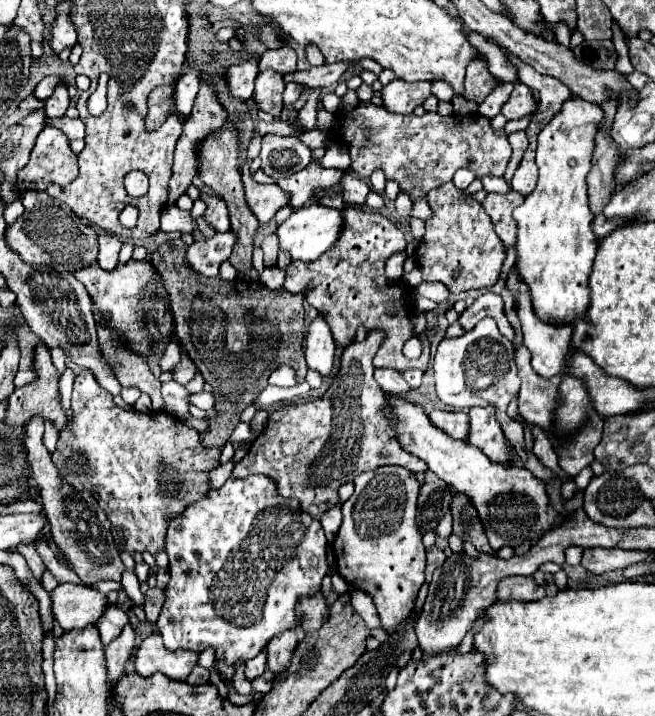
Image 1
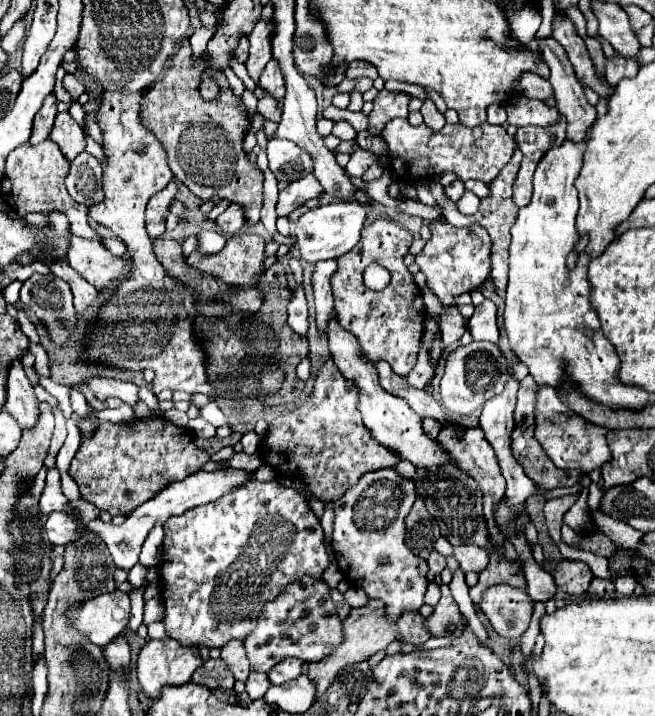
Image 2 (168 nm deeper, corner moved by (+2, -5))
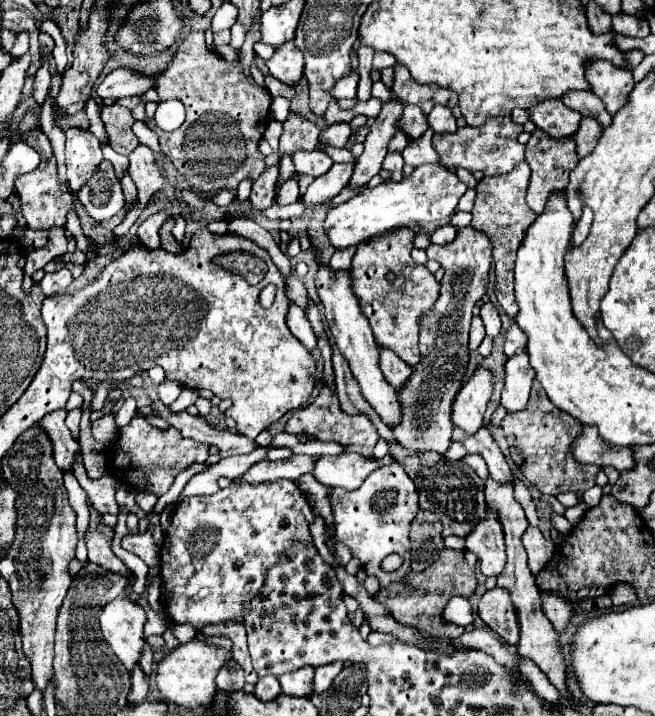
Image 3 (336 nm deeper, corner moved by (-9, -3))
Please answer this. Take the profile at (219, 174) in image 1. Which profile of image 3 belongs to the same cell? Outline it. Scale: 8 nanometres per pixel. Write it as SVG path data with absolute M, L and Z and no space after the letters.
M191 32L187 38L179 44L177 54L173 62L167 66L165 72L159 74L157 78L157 94L161 100L177 98L185 104L185 122L181 128L173 132L159 130L155 120L145 120L145 124L159 134L161 150L163 154L175 164L175 168L185 176L187 184L199 192L205 194L215 194L223 188L227 190L237 190L237 184L243 178L257 180L257 176L263 174L265 170L265 160L263 154L259 152L259 140L263 138L263 132L269 124L269 106L271 106L271 94L257 86L255 80L251 80L245 72L239 60L227 62L225 58L217 56L205 46L205 36L203 32Z

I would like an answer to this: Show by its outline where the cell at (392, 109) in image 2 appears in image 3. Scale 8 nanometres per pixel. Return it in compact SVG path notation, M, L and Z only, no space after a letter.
M395 98L381 108L381 114L371 124L371 130L363 142L365 150L355 164L355 172L353 172L347 188L351 188L351 190L363 188L363 186L367 186L367 182L373 176L377 176L381 172L381 164L387 154L387 144L393 138L393 134L397 132L395 122L401 116L401 108L403 108L403 104Z

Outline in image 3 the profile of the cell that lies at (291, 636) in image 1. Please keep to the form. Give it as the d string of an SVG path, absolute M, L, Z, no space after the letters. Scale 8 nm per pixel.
M299 668L299 672L287 672L287 676L279 678L281 692L287 696L309 698L313 688L313 668Z

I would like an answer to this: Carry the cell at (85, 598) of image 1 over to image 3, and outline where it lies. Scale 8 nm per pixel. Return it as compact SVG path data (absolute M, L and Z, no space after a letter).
M115 598L101 612L101 632L105 642L113 648L129 672L141 660L145 644L145 622L145 610L139 604L123 598Z

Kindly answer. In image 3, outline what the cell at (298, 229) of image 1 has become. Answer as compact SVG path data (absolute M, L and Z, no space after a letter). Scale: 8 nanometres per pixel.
M439 164L417 166L415 172L407 178L399 182L381 182L377 188L365 188L349 202L329 210L325 218L325 230L335 248L347 248L367 242L373 236L387 234L395 228L447 220L455 212L457 202L465 194L465 190L467 186L449 168Z

